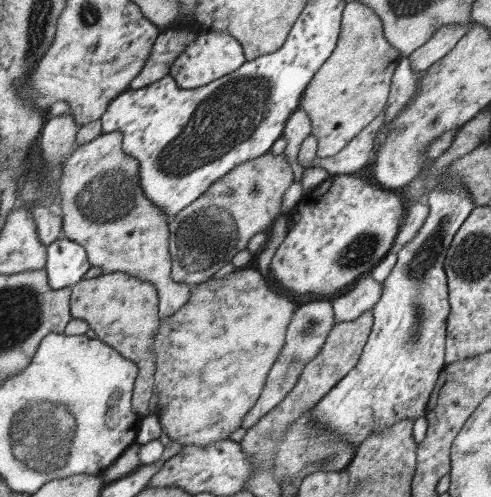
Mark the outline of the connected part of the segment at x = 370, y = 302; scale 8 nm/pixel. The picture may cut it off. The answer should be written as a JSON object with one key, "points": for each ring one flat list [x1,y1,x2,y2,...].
{"points":[[366,274,348,294,336,298,331,303,335,313,335,323,351,322,364,312,372,311,382,295,381,284,376,282,371,274]]}

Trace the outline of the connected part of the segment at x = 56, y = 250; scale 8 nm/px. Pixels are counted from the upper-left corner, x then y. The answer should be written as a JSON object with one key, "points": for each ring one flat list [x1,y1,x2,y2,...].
{"points":[[63,236,47,246,46,254,45,269,53,290,74,287,91,267,85,248]]}

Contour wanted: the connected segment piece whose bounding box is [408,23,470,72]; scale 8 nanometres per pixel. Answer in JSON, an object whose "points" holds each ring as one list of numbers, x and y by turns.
{"points":[[452,23,451,25,438,27,438,30,428,39,428,42,409,54,412,70,423,72,440,58,445,57,466,34,469,27,464,23]]}

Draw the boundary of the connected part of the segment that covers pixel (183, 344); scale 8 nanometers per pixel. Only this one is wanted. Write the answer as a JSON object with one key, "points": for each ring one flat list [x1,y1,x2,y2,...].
{"points":[[245,267,235,269,234,272,228,274,224,278,208,278,206,282,200,282,200,285,192,286,192,292,188,303,178,313,172,314,166,321,160,320,159,330,156,331,156,338,154,338,153,354,157,356,156,360,156,374,154,374,154,391,160,402,156,406,159,415,159,422,162,431,168,435,172,440,179,441,184,445,210,445,220,439,228,440,230,433,241,428,241,422,244,416,256,404,258,397,263,391,268,373,285,343,285,336,291,319,296,311,296,306,290,302,289,298,284,298,277,294,275,290,270,290,271,280,266,271,257,271,255,269,246,269]]}

